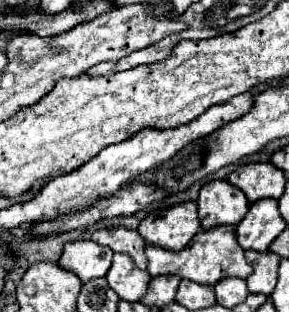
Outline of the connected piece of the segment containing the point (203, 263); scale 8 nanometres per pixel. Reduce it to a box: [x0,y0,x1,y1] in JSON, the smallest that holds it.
[146,226,252,286]

